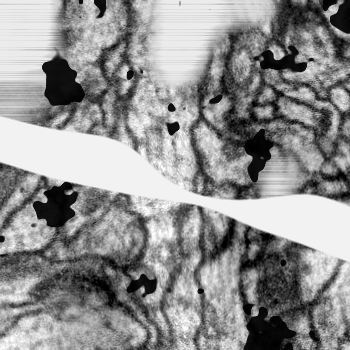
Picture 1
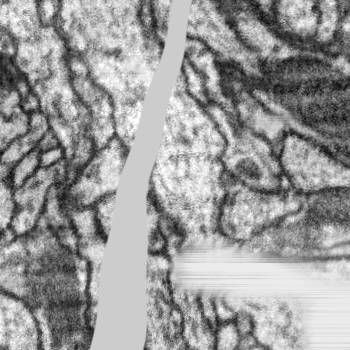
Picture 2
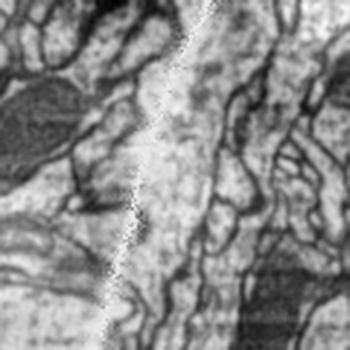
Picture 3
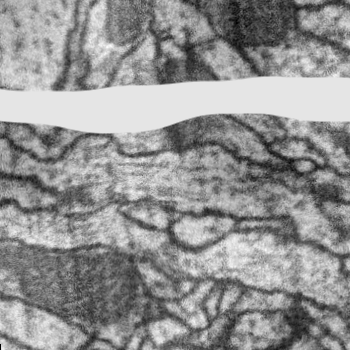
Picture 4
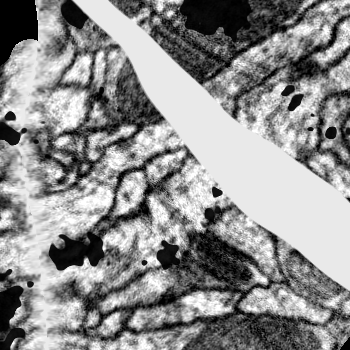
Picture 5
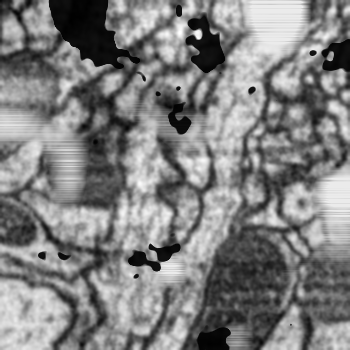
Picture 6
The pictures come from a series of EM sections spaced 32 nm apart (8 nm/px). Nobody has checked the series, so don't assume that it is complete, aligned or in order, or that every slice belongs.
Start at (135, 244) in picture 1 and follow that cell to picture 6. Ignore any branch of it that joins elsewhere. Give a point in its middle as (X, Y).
(80, 226)

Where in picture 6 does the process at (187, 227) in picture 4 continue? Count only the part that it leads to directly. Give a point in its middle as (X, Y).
(189, 153)

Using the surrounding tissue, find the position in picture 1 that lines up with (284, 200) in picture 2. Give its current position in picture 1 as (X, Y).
(67, 244)

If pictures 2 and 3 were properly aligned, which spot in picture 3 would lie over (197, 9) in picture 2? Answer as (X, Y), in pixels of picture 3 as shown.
(149, 32)

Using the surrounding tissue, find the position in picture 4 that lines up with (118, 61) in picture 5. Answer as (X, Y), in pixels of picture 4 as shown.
(119, 330)

